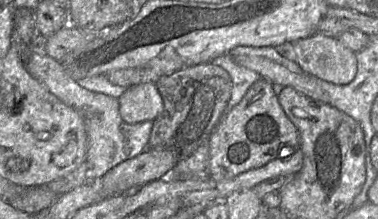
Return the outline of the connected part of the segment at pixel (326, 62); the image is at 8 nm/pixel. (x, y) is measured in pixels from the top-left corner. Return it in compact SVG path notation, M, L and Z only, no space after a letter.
M316 32L292 43L296 62L306 74L337 85L347 85L356 77L356 52L338 38Z

